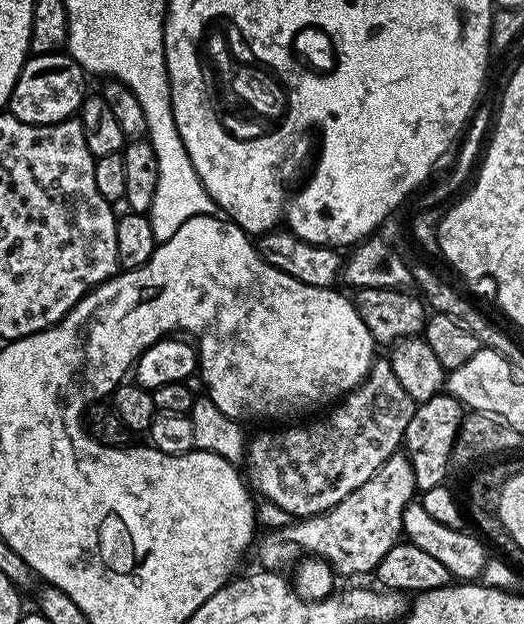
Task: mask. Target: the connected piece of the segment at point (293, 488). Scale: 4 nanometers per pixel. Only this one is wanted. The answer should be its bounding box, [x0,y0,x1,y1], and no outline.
[245,365,416,519]

